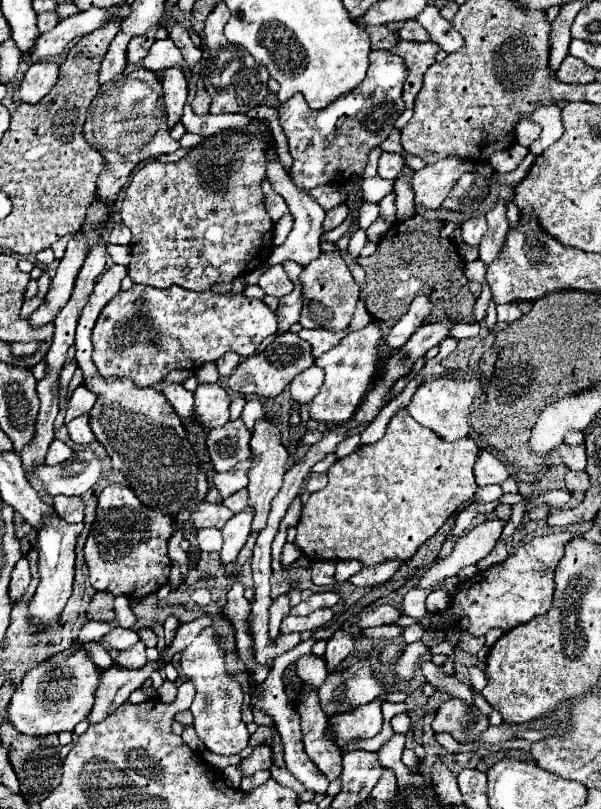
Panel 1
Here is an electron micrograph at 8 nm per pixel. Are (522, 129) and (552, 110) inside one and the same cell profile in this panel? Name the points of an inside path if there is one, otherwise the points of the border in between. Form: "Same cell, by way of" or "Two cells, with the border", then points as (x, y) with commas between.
Two cells, with the border (527, 119), (539, 123), (543, 130), (543, 134), (539, 137), (538, 141), (535, 141), (535, 143), (533, 143), (531, 148)

